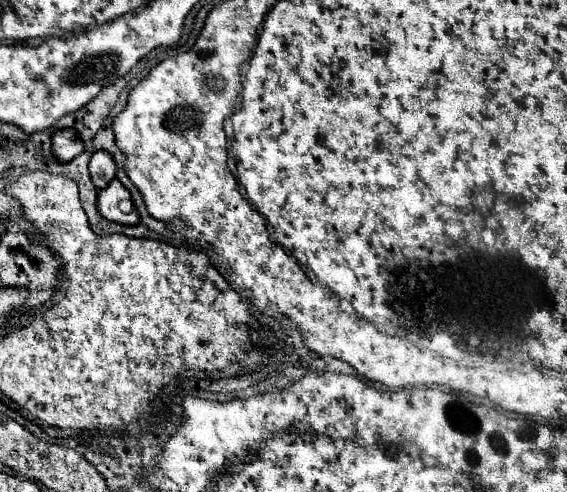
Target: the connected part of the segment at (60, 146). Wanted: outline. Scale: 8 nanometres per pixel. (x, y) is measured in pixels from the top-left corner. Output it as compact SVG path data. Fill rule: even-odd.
M57 130L53 134L51 152L59 158L59 162L71 162L75 156L83 152L83 142L79 140L75 130Z

